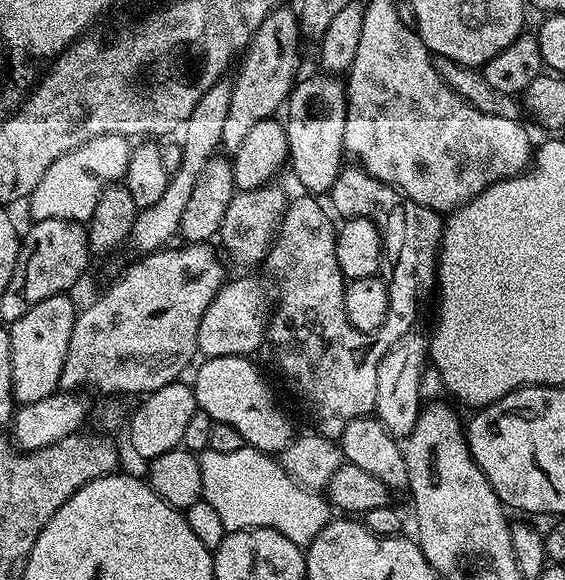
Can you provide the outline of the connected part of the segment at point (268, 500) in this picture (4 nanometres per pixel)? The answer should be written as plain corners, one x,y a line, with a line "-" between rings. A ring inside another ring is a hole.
250,445
238,448
238,452
214,452
207,449
199,455
199,460
202,468
203,501
210,503
217,510
225,531
270,528
286,536
286,540
290,540
295,546
307,548
314,536
318,536
318,532
322,532
322,528
326,528
326,524
334,517
333,507
323,493
303,490
281,468
275,457
263,454

